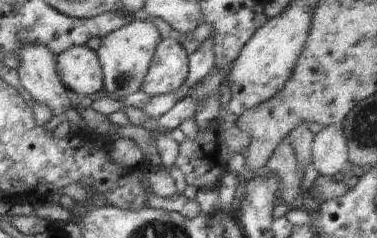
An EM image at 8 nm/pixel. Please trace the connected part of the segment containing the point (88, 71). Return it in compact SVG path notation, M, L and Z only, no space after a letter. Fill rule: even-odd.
M79 45L57 55L57 72L78 95L99 94L105 88L105 74L97 51Z

